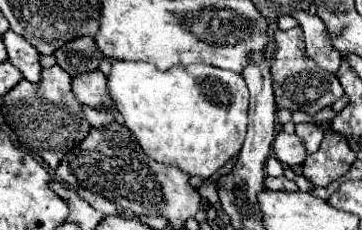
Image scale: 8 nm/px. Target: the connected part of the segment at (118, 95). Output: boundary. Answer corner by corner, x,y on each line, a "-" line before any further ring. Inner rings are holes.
118,60
112,64
112,72
106,80
126,128
136,136
140,148
156,162
176,166
188,176
200,176
202,180
206,180
242,148
248,124
248,90
240,74
206,64
174,66
162,72
148,62

